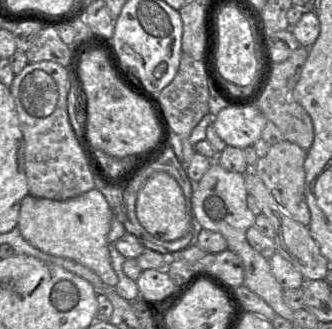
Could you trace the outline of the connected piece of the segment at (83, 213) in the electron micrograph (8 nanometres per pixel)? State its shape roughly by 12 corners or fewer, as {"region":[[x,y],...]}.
{"region":[[96,188],[28,194],[17,227],[35,248],[114,287],[112,209]]}

